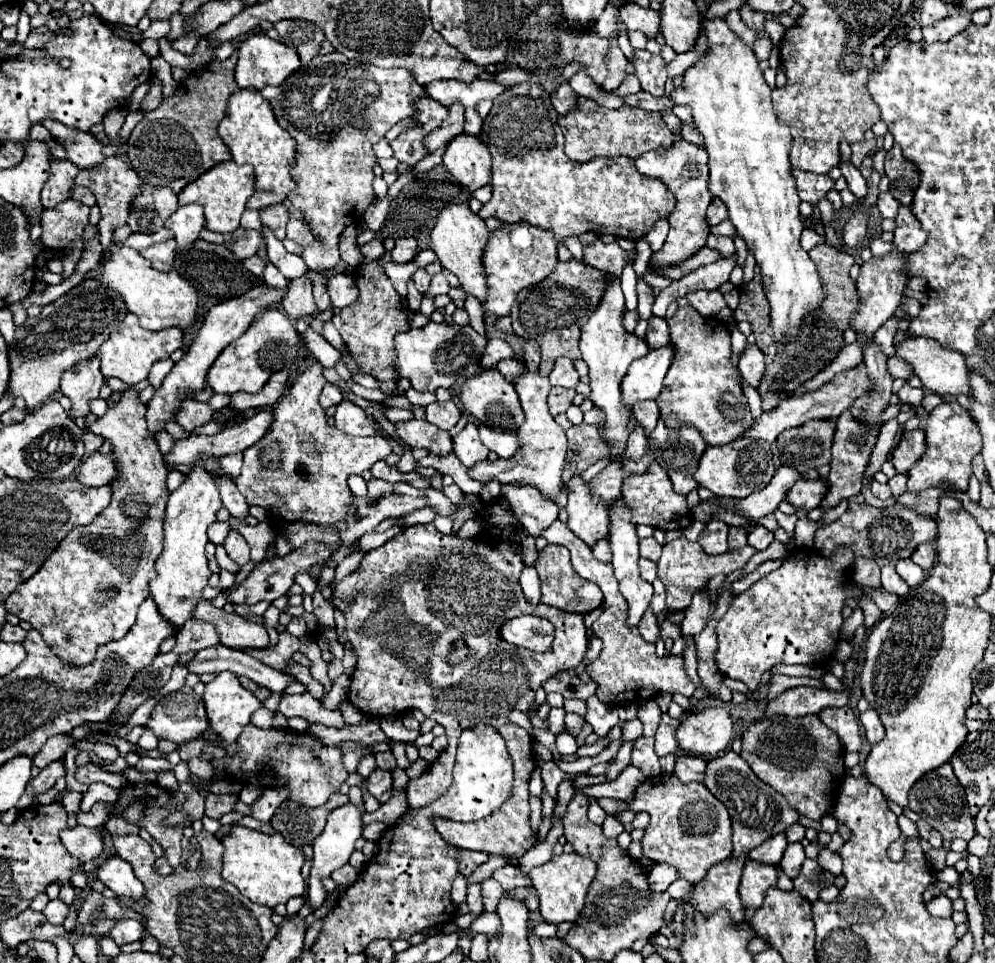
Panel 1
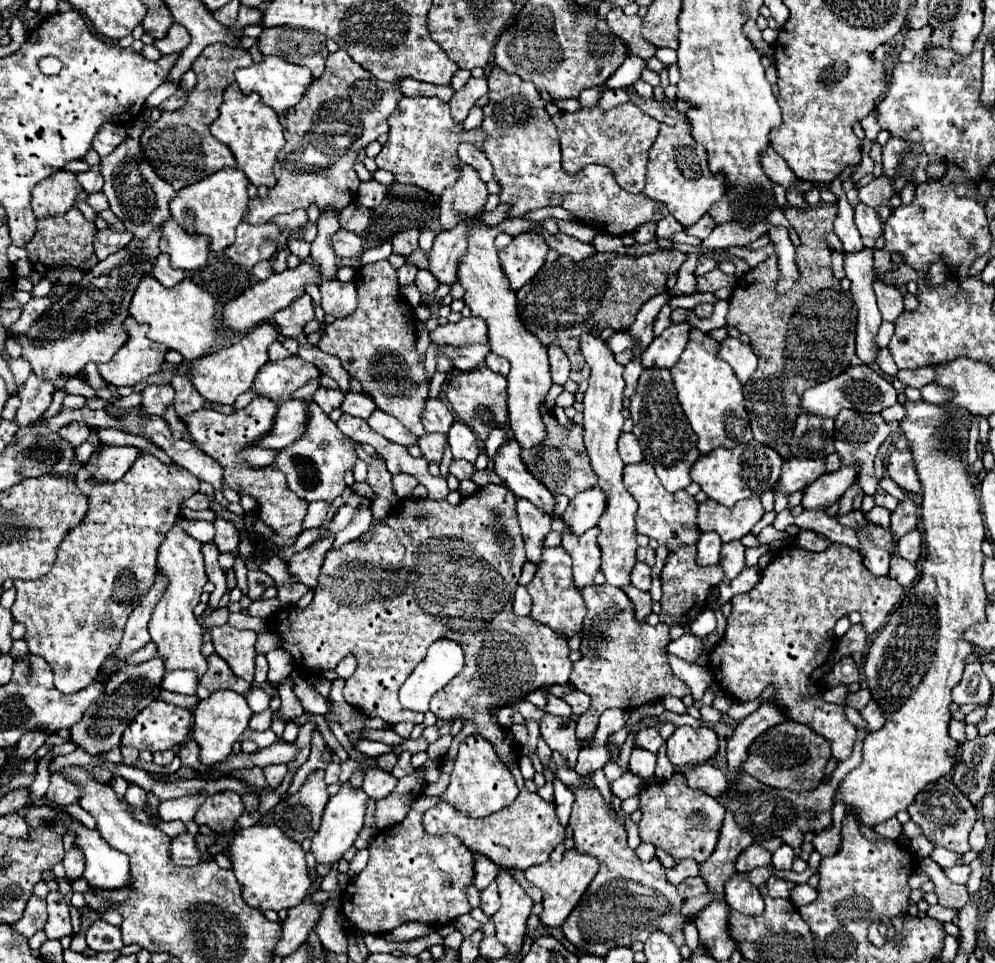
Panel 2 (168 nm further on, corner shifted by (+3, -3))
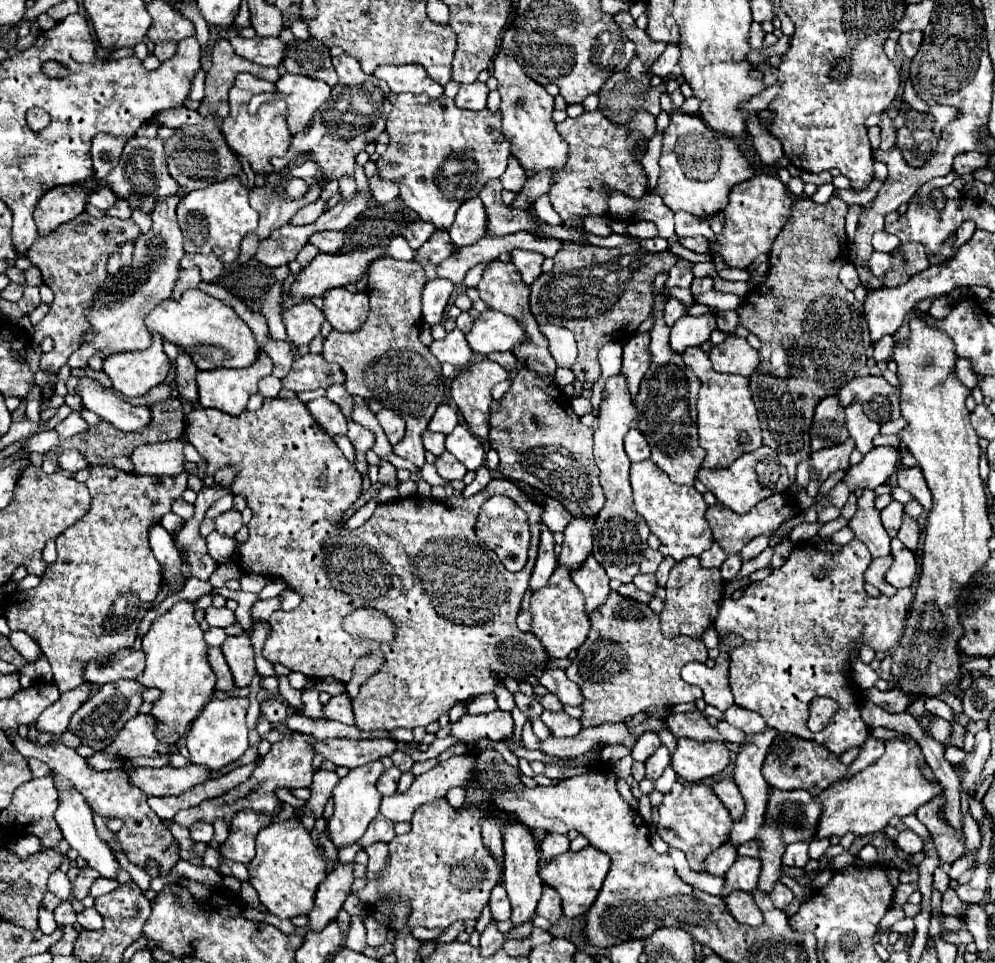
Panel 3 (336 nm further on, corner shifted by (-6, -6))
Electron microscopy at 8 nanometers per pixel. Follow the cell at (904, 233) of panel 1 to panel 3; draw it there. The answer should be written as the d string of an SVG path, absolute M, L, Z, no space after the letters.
M964 221L964 223L958 227L956 235L954 235L954 251L958 251L960 245L964 245L966 241L970 241L970 237L974 235L974 231L976 231L974 221Z

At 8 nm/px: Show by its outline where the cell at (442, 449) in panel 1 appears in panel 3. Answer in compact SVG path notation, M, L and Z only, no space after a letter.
M382 409L382 411L376 415L376 419L378 419L378 423L382 425L388 441L390 441L392 445L398 445L398 443L402 441L402 437L404 437L404 423L402 423L400 415L394 413L392 409Z

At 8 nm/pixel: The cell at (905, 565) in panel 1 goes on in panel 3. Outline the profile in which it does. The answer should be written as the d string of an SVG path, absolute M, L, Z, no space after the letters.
M898 537L892 539L892 555L894 563L886 571L886 581L894 587L912 587L912 583L918 579L916 555L908 547L904 547Z

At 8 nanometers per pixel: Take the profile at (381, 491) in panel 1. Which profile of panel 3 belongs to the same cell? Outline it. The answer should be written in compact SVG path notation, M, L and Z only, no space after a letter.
M244 573L240 579L242 591L252 591L252 593L260 593L266 585L266 577L264 575L256 575L256 573Z

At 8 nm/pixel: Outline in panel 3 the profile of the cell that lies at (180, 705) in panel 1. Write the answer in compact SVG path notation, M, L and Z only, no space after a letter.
M138 715L126 723L118 739L106 751L116 757L134 759L134 757L160 757L170 751L172 743L158 739L156 721L150 715Z

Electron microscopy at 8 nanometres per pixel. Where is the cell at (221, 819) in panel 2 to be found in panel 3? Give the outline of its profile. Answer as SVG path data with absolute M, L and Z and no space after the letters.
M296 733L292 739L282 737L282 741L272 745L268 755L262 757L262 761L256 765L254 773L250 775L250 779L246 779L244 783L240 783L232 791L224 793L222 797L208 799L208 801L202 801L200 805L196 805L196 807L180 811L172 821L180 823L184 827L192 827L196 821L214 823L216 819L224 819L226 823L230 823L232 817L238 811L244 811L244 809L252 809L252 811L258 811L262 815L274 815L282 805L282 801L276 795L276 789L280 789L280 787L294 789L294 787L310 787L312 785L314 751L310 751L310 739L314 739L314 737L304 735L304 733Z

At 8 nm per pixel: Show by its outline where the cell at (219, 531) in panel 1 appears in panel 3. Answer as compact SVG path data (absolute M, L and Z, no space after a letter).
M166 513L166 515L162 517L162 527L164 527L168 533L176 533L176 531L180 531L180 529L184 527L184 519L178 517L178 515L174 515L174 513Z

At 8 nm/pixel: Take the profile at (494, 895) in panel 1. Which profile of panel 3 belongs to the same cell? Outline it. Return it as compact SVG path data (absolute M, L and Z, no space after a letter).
M498 883L494 889L492 889L492 895L490 895L490 909L492 909L492 917L496 921L508 921L510 919L510 913L512 913L512 907L510 907L510 901L506 897L506 889L502 887L502 883Z

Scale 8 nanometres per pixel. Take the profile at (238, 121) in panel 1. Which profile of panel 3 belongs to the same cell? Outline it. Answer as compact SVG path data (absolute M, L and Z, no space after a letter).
M240 73L236 77L232 89L230 89L230 115L222 123L222 133L224 133L224 139L226 139L228 147L232 151L236 151L238 155L242 155L244 159L248 159L248 163L254 169L256 175L266 177L266 175L272 173L270 159L286 153L292 135L286 127L286 103L282 103L282 99L262 103L256 115L248 115L250 97L254 93L264 93L264 91L274 91L274 83L268 83L264 79L256 79L248 73Z

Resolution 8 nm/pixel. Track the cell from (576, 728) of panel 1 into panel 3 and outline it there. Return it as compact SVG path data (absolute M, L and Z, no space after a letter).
M544 711L542 717L544 725L550 729L550 733L554 737L574 737L580 733L582 729L582 723L580 719L572 719L570 715L566 715L564 711L560 713L550 713L550 711Z

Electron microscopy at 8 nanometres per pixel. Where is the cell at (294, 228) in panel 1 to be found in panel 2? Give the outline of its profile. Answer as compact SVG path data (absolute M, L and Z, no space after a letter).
M289 240L289 250L291 254L295 254L297 258L307 258L309 256L309 250L311 250L311 244L303 242L303 240Z

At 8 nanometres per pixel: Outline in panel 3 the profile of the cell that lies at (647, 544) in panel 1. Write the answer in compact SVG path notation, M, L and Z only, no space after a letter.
M646 549L644 551L644 559L640 563L640 571L642 573L656 573L658 565L662 563L662 553L660 551L654 551L654 549Z

